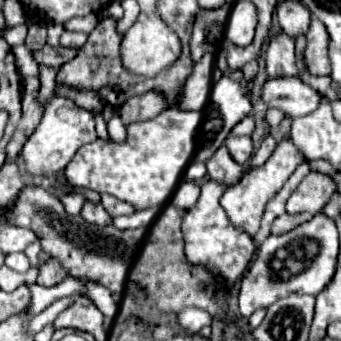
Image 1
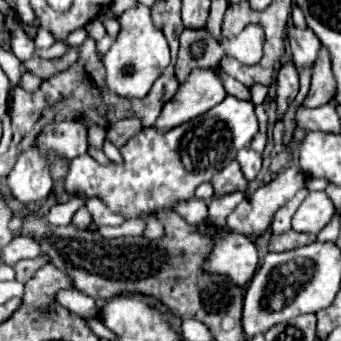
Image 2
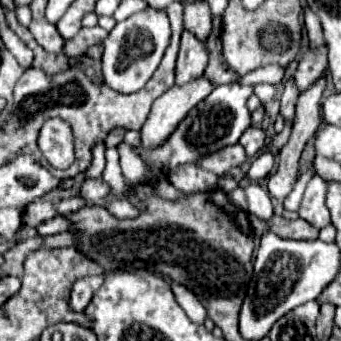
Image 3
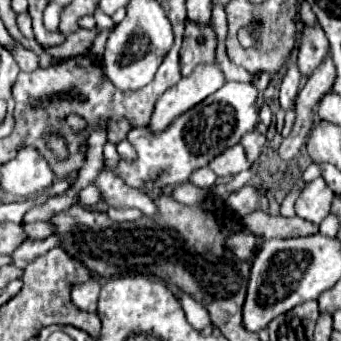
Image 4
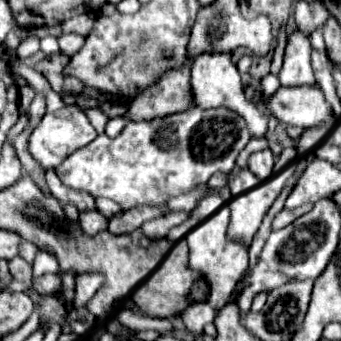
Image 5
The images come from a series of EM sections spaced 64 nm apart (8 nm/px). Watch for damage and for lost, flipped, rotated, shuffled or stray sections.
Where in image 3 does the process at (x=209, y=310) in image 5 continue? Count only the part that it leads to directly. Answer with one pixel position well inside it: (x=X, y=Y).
(x=196, y=311)

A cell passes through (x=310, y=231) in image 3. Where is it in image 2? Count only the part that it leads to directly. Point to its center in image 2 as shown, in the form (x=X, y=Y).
(x=291, y=240)

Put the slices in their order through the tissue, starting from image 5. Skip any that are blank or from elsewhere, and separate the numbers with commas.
5, 1, 2, 4, 3

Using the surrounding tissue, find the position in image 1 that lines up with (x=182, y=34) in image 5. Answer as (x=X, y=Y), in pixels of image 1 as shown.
(x=183, y=28)

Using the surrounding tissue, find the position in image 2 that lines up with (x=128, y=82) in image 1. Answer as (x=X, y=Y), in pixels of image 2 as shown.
(x=117, y=95)

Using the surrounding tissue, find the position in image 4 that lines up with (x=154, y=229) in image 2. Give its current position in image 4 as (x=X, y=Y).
(x=157, y=214)

